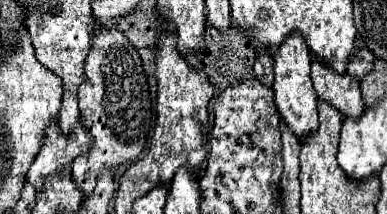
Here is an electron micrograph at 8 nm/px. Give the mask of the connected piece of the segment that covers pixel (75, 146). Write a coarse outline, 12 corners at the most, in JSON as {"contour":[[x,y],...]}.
{"contour":[[81,122],[73,138],[53,124],[27,182],[37,192],[47,176],[69,170],[77,156],[89,152],[93,138]]}

